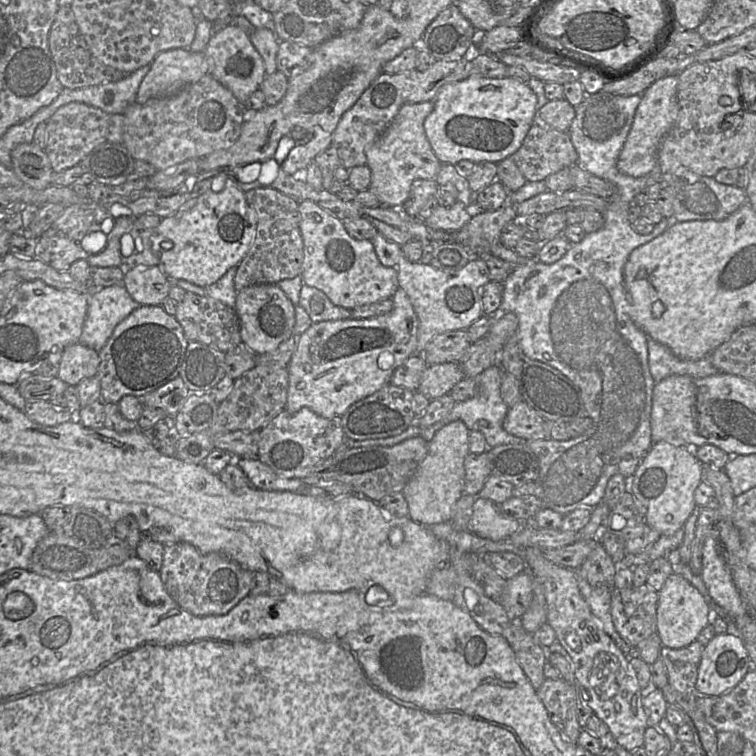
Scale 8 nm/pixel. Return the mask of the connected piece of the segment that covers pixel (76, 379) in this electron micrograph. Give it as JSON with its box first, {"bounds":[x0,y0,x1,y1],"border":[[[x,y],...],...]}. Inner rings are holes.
{"bounds":[57,342,100,386],"border":[[[80,342],[67,346],[58,364],[57,378],[70,386],[97,375],[100,358],[98,352]]]}

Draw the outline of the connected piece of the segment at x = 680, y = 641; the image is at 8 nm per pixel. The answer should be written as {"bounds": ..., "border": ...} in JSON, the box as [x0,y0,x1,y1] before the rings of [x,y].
{"bounds":[657,573,711,649],"border":[[[672,573],[659,591],[657,606],[657,633],[662,646],[671,649],[684,648],[697,641],[699,633],[711,623],[710,606],[702,594],[683,576]]]}

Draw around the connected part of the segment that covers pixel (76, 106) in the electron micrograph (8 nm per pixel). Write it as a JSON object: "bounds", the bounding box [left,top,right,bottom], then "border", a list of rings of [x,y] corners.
{"bounds":[43,102,110,172],"border":[[[70,102],[47,120],[46,147],[43,151],[49,158],[54,172],[60,172],[79,163],[96,146],[107,141],[110,115],[99,108],[81,102]]]}

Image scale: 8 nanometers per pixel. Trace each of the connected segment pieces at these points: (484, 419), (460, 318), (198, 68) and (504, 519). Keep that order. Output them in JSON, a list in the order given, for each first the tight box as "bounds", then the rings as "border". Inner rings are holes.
[{"bounds":[345,90,747,515],"border":[[[603,90],[594,93],[594,94],[586,94],[582,102],[574,106],[575,108],[575,118],[571,124],[571,128],[569,130],[570,138],[572,140],[572,143],[578,153],[579,159],[578,164],[587,172],[602,178],[606,181],[609,181],[613,183],[616,188],[617,192],[615,195],[611,196],[608,199],[608,206],[605,209],[605,211],[602,213],[604,216],[604,226],[597,232],[593,233],[587,233],[585,237],[576,244],[571,244],[568,252],[566,255],[560,259],[559,261],[552,263],[552,264],[544,264],[540,262],[538,259],[529,259],[524,264],[516,265],[515,269],[512,271],[512,273],[507,277],[507,279],[504,281],[504,291],[503,291],[503,297],[502,297],[502,303],[497,310],[497,314],[506,314],[506,313],[514,313],[518,318],[518,334],[520,338],[520,347],[523,350],[524,354],[529,357],[530,359],[540,361],[542,363],[545,363],[547,365],[550,365],[551,367],[556,368],[559,370],[563,375],[565,375],[567,378],[569,378],[573,383],[575,383],[581,390],[583,402],[585,405],[585,409],[587,411],[588,416],[593,421],[593,426],[587,430],[583,435],[580,435],[577,438],[570,438],[569,440],[554,440],[554,439],[543,439],[543,440],[525,440],[519,437],[516,437],[512,434],[509,434],[503,429],[503,421],[507,415],[507,412],[509,410],[509,406],[504,402],[504,400],[501,397],[500,394],[500,385],[501,385],[501,379],[502,379],[502,373],[503,369],[500,364],[494,364],[484,370],[482,373],[480,373],[477,377],[475,377],[476,387],[475,387],[475,395],[465,401],[456,402],[451,409],[451,411],[440,421],[437,423],[428,426],[428,427],[421,427],[416,424],[411,424],[406,430],[404,430],[402,433],[397,434],[395,436],[389,436],[387,438],[378,438],[378,439],[366,439],[366,440],[354,440],[352,438],[347,438],[345,441],[345,444],[348,448],[357,448],[357,447],[368,447],[368,446],[393,446],[398,443],[401,443],[402,441],[412,438],[412,437],[422,437],[424,440],[426,440],[428,443],[432,440],[435,433],[441,429],[443,426],[447,425],[450,422],[461,420],[463,423],[467,426],[469,431],[480,431],[488,444],[488,447],[492,448],[498,445],[502,444],[527,444],[529,448],[535,453],[539,460],[540,464],[540,472],[539,476],[536,481],[536,491],[535,495],[541,500],[543,508],[549,508],[552,509],[561,515],[566,515],[576,508],[579,508],[580,506],[592,506],[595,507],[598,503],[601,502],[604,494],[605,489],[607,487],[608,480],[611,476],[619,473],[622,474],[625,478],[633,476],[637,467],[643,460],[643,458],[646,456],[646,454],[649,452],[651,447],[653,446],[652,442],[652,430],[651,430],[651,412],[652,412],[652,396],[653,396],[653,390],[655,387],[655,380],[653,379],[650,369],[649,369],[649,357],[648,357],[648,337],[647,335],[636,325],[634,320],[631,317],[631,304],[629,302],[629,294],[625,287],[625,281],[624,281],[624,266],[631,254],[631,252],[646,243],[649,243],[653,240],[653,234],[652,232],[648,235],[641,235],[636,232],[634,229],[634,226],[629,221],[629,208],[631,204],[634,204],[634,197],[641,192],[644,188],[647,186],[650,186],[656,182],[660,182],[663,184],[663,186],[669,186],[673,190],[673,208],[674,208],[674,215],[673,219],[674,222],[685,222],[685,221],[693,221],[693,220],[716,220],[721,221],[729,217],[731,214],[733,214],[735,211],[737,211],[743,204],[747,202],[747,195],[745,192],[745,189],[738,188],[733,185],[726,185],[721,184],[716,181],[714,177],[707,177],[707,176],[701,176],[698,174],[693,173],[687,168],[678,168],[673,174],[671,175],[662,175],[659,173],[658,169],[658,161],[657,161],[657,168],[652,173],[642,176],[642,177],[631,177],[626,174],[621,173],[617,168],[617,161],[619,154],[621,152],[621,149],[628,137],[628,134],[631,130],[635,113],[637,110],[637,107],[641,103],[642,95],[632,95],[632,96],[620,96],[620,95],[614,95],[608,92],[604,92]]]},{"bounds":[371,233,490,355],"border":[[[377,233],[371,240],[379,261],[397,272],[398,286],[405,290],[418,318],[417,350],[422,355],[428,342],[446,331],[467,330],[483,315],[481,300],[484,286],[490,282],[487,264],[480,258],[470,260],[463,268],[444,271],[424,264],[411,262],[402,251],[402,246]]]},{"bounds":[136,48,209,104],"border":[[[177,48],[159,53],[142,80],[136,102],[143,104],[152,98],[168,97],[188,84],[198,81],[209,71],[204,52]]]},{"bounds":[467,497,520,541],"border":[[[476,497],[467,531],[493,541],[509,538],[520,526],[520,522],[505,513],[499,504]]]}]

